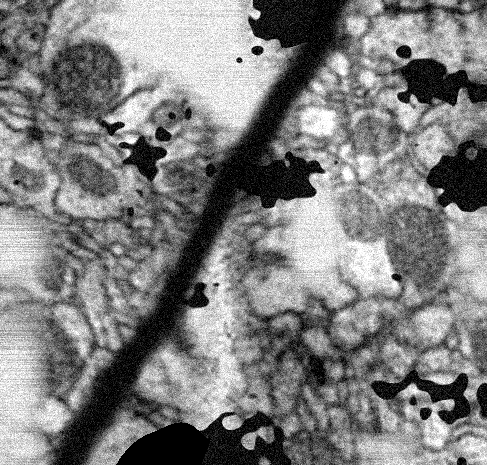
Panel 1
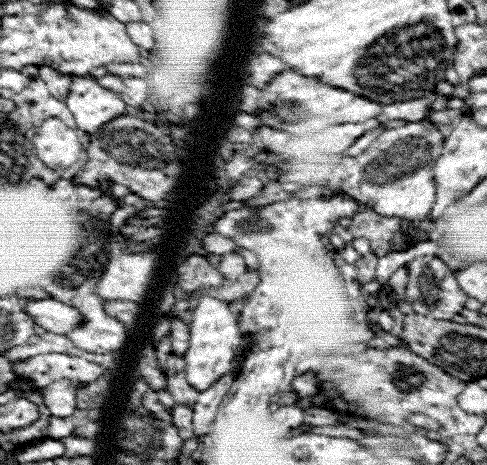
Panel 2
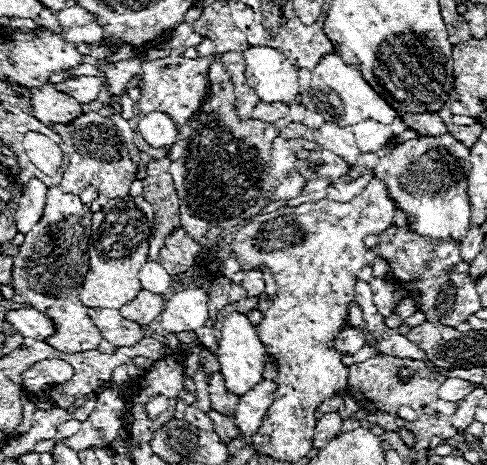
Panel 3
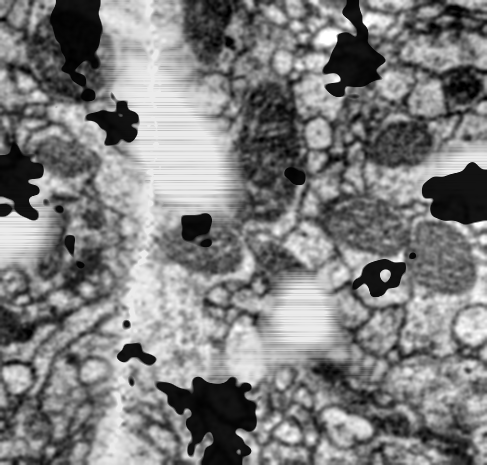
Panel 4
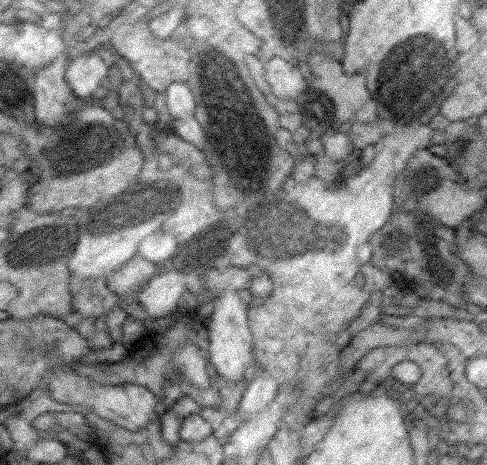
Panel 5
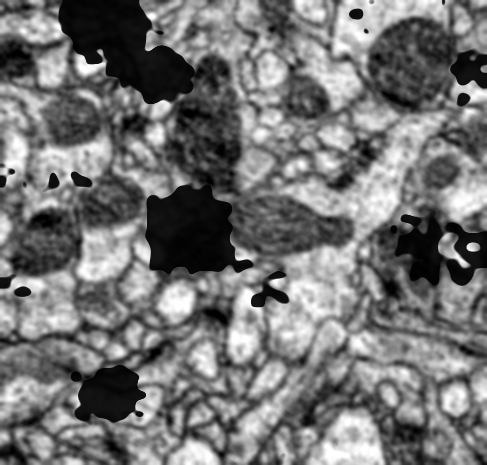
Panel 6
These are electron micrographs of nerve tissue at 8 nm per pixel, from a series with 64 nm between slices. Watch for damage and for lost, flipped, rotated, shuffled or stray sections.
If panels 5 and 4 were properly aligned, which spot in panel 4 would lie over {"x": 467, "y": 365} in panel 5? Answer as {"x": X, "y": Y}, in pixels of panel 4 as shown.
{"x": 31, "y": 369}

